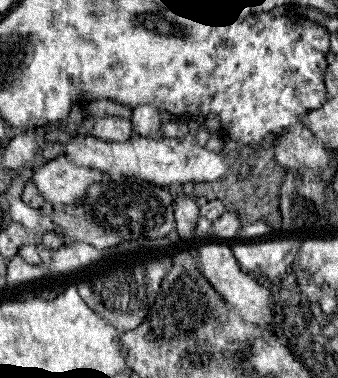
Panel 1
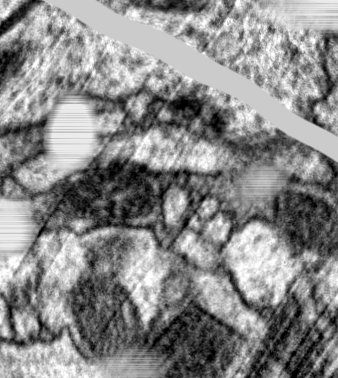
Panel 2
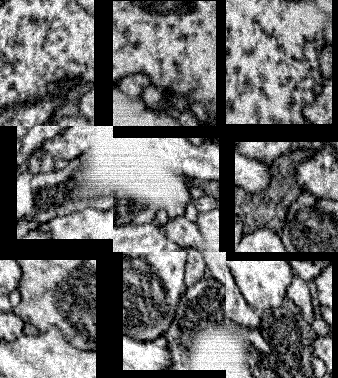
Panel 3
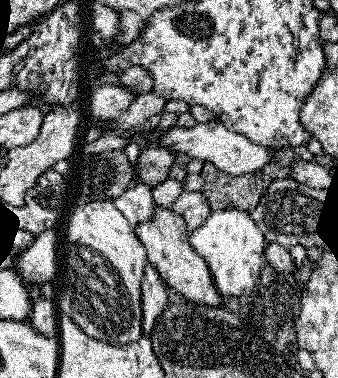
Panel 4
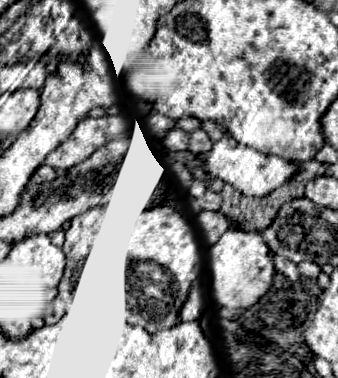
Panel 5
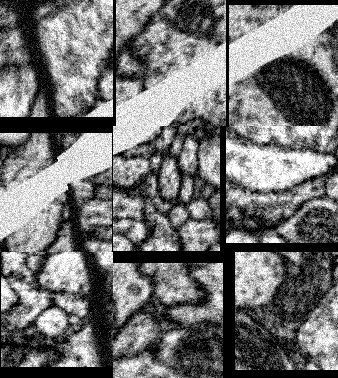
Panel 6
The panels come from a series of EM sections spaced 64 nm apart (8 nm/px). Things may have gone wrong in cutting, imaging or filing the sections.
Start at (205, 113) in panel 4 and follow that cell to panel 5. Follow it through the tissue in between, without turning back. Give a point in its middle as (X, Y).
(216, 132)

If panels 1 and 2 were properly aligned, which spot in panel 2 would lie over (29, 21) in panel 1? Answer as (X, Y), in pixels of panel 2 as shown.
(30, 31)

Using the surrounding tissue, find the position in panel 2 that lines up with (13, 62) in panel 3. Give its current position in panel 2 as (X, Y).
(27, 77)

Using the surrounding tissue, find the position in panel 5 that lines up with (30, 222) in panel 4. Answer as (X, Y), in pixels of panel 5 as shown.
(12, 227)

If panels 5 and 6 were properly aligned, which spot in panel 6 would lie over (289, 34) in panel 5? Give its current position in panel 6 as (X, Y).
(271, 12)

